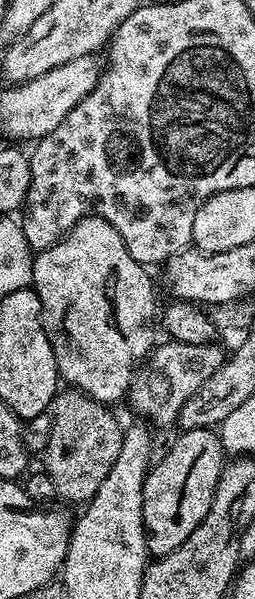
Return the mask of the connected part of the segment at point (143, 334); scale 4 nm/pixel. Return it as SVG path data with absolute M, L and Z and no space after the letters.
M89 216L76 222L72 230L68 231L59 242L55 242L50 248L39 251L32 260L32 285L31 289L35 290L38 300L40 301L40 323L44 326L46 336L50 340L50 348L54 352L56 361L56 373L61 379L64 378L69 387L81 390L83 394L88 394L96 402L113 404L112 402L125 401L129 393L134 375L137 373L140 361L144 357L151 355L154 350L154 341L152 342L152 317L157 317L158 306L156 310L156 290L152 287L152 278L148 274L144 263L136 262L134 256L126 248L122 236L118 236L118 228L110 224L104 218Z

